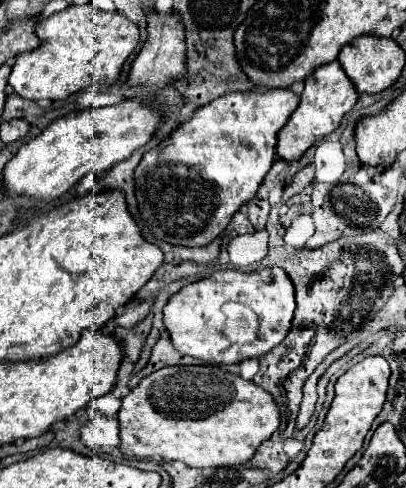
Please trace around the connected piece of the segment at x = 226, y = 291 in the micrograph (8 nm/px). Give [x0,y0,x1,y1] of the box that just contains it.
[164,268,294,364]

